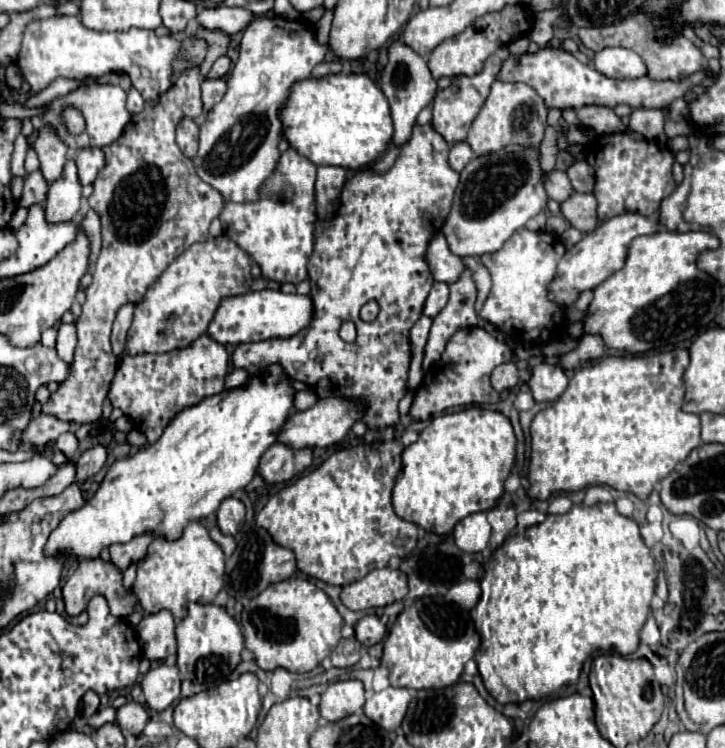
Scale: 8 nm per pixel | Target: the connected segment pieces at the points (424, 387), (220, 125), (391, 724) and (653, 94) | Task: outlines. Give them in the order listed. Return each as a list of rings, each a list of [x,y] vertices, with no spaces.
[[[464,328],[458,330],[438,362],[434,362],[426,372],[420,388],[416,390],[416,398],[410,408],[410,416],[414,420],[426,420],[434,412],[442,412],[446,408],[462,406],[462,404],[494,404],[500,400],[498,392],[490,386],[490,374],[496,366],[510,362],[512,350],[498,342],[492,334],[482,328]]]
[[[256,16],[244,30],[240,42],[240,58],[234,64],[230,78],[226,80],[228,90],[224,98],[206,112],[206,120],[200,126],[200,148],[194,156],[194,168],[200,180],[216,188],[226,202],[250,202],[258,198],[258,186],[270,176],[280,156],[278,142],[282,138],[282,124],[278,110],[284,104],[288,90],[294,82],[310,78],[310,72],[320,64],[330,50],[330,44],[318,42],[316,34],[302,22],[286,20],[280,16]]]
[[[388,686],[382,692],[374,692],[366,704],[364,704],[364,714],[372,718],[380,728],[394,732],[400,728],[406,708],[410,704],[410,692],[406,688],[392,688]]]
[[[544,46],[534,54],[522,54],[522,58],[518,60],[518,78],[514,74],[514,70],[516,70],[514,60],[508,58],[504,62],[504,66],[500,68],[498,80],[502,80],[502,82],[516,82],[516,80],[526,82],[528,86],[532,86],[536,90],[536,94],[540,94],[540,98],[544,98],[544,104],[548,108],[558,108],[558,110],[566,110],[566,108],[578,110],[580,106],[586,106],[586,104],[600,104],[600,106],[610,106],[610,108],[614,108],[616,104],[628,104],[632,108],[640,108],[640,106],[664,108],[672,100],[684,98],[684,94],[690,88],[700,86],[704,82],[704,78],[708,76],[706,68],[700,68],[696,74],[690,74],[688,78],[680,78],[680,82],[676,82],[676,80],[650,80],[648,76],[634,78],[634,80],[612,80],[612,78],[606,78],[604,74],[596,72],[588,64],[582,64],[580,60],[576,60],[570,52],[550,48],[550,46]]]

